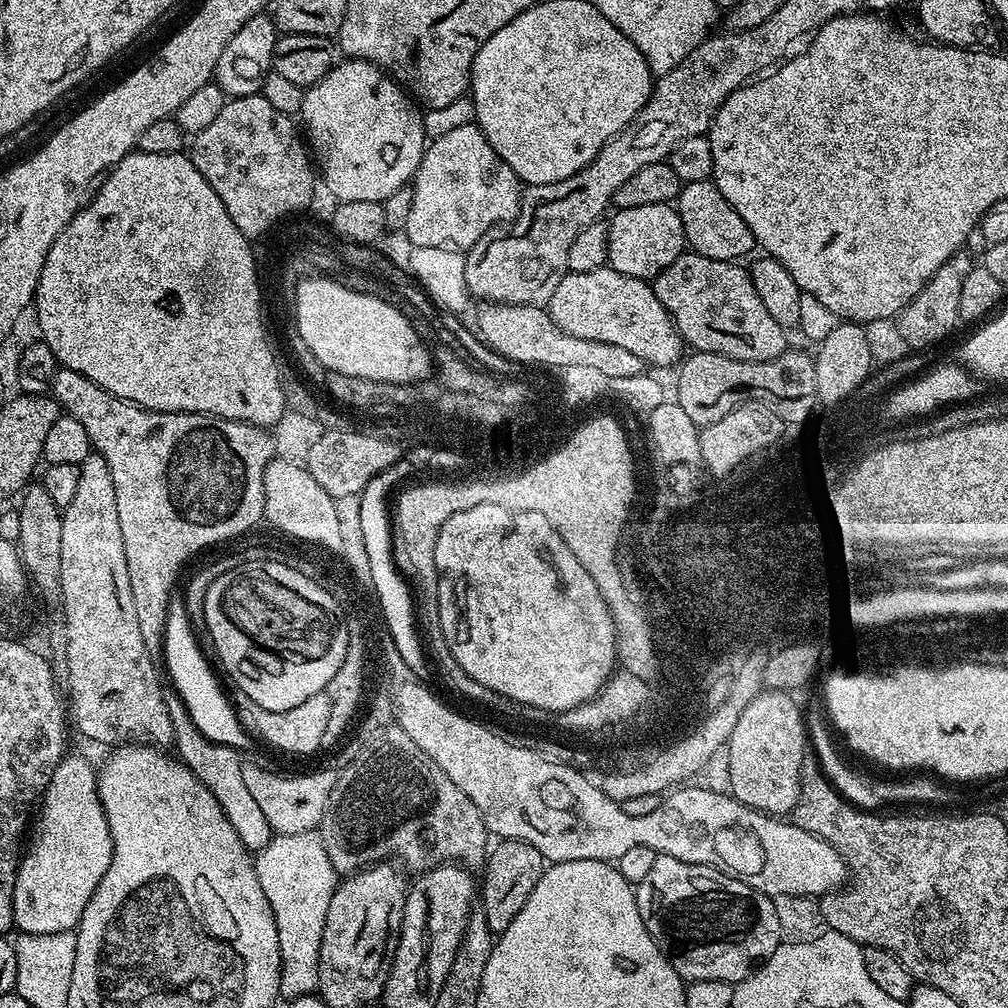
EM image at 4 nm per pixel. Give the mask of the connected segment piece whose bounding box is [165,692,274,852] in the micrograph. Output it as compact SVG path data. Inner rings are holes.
M175 692L165 695L172 728L174 730L174 750L177 757L187 765L189 770L199 778L208 790L215 796L215 800L222 806L227 820L234 826L235 833L249 851L257 852L265 848L274 835L266 814L259 808L258 802L251 797L250 790L242 777L243 759L241 753L228 745L209 740L198 730L191 720L181 697Z

